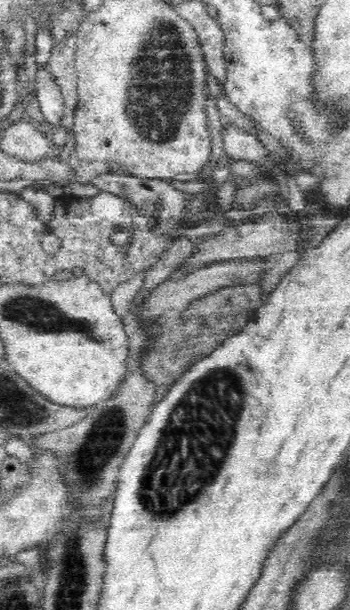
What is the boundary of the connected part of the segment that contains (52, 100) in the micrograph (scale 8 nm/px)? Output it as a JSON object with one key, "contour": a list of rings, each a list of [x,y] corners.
{"contour":[[[37,64],[35,87],[44,120],[52,127],[60,127],[65,113],[65,97],[62,96],[60,86],[53,81],[52,72],[47,64]]]}

